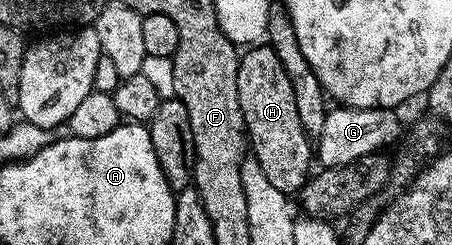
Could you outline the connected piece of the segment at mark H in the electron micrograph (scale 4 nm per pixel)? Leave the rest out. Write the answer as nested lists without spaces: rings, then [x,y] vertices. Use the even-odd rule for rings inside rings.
[[[253,45],[246,51],[237,64],[237,88],[252,154],[275,189],[297,193],[311,175],[311,140],[299,121],[299,109],[295,109],[295,89],[291,89],[287,72],[272,47]]]

